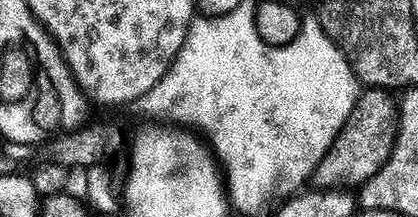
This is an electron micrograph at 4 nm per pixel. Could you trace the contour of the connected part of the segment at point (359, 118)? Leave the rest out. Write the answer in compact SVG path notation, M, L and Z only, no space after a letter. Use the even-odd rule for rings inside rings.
M369 88L361 92L356 110L350 115L348 126L338 135L332 145L332 150L322 159L316 168L314 181L324 191L340 191L344 185L357 185L363 187L373 181L386 167L392 158L392 150L398 136L398 105L392 102L393 94L382 89Z

